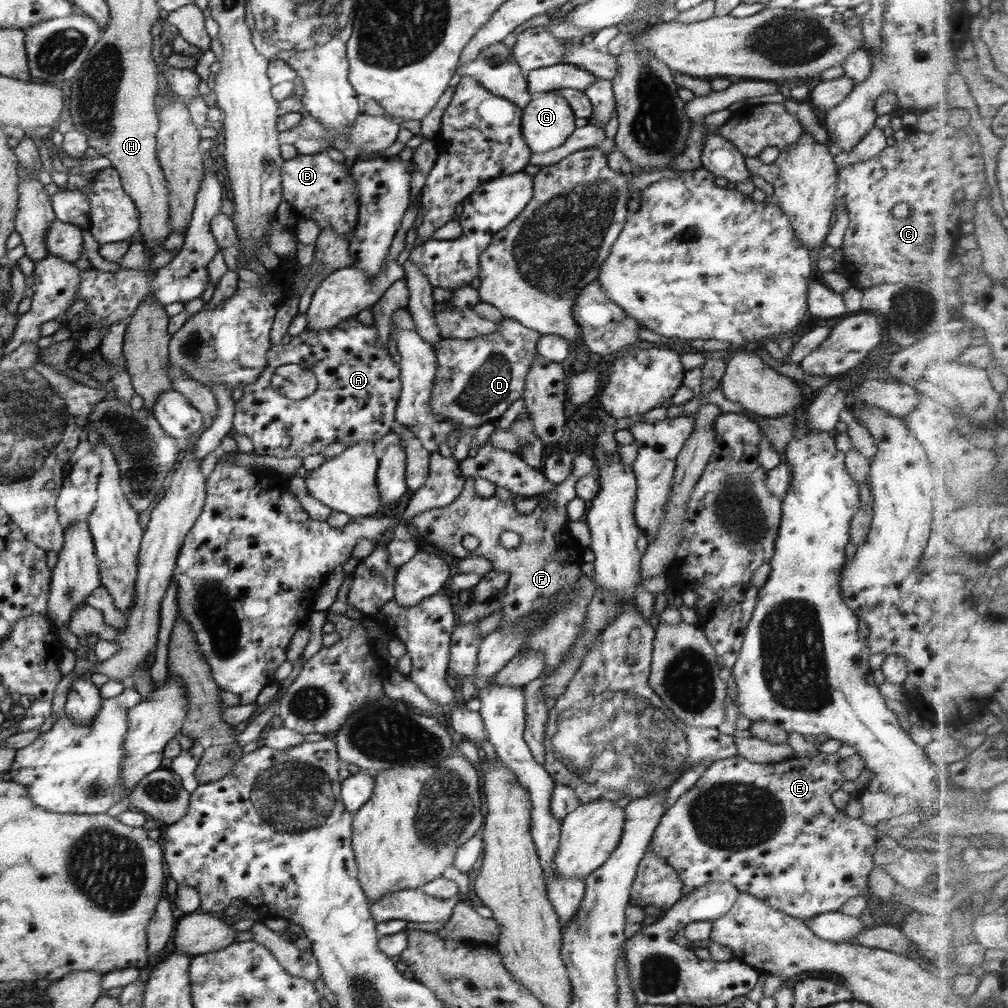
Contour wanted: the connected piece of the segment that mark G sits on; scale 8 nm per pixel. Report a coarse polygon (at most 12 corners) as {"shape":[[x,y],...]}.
{"shape":[[556,92],[523,108],[522,136],[534,154],[562,146],[574,111]]}

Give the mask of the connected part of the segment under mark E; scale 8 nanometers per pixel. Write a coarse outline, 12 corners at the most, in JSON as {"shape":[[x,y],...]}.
{"shape":[[838,753],[715,760],[649,850],[804,922],[869,889]]}

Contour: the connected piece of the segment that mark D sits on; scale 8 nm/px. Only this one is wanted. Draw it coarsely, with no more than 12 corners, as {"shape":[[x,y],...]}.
{"shape":[[541,334],[440,339],[433,413],[466,428],[523,395]]}

